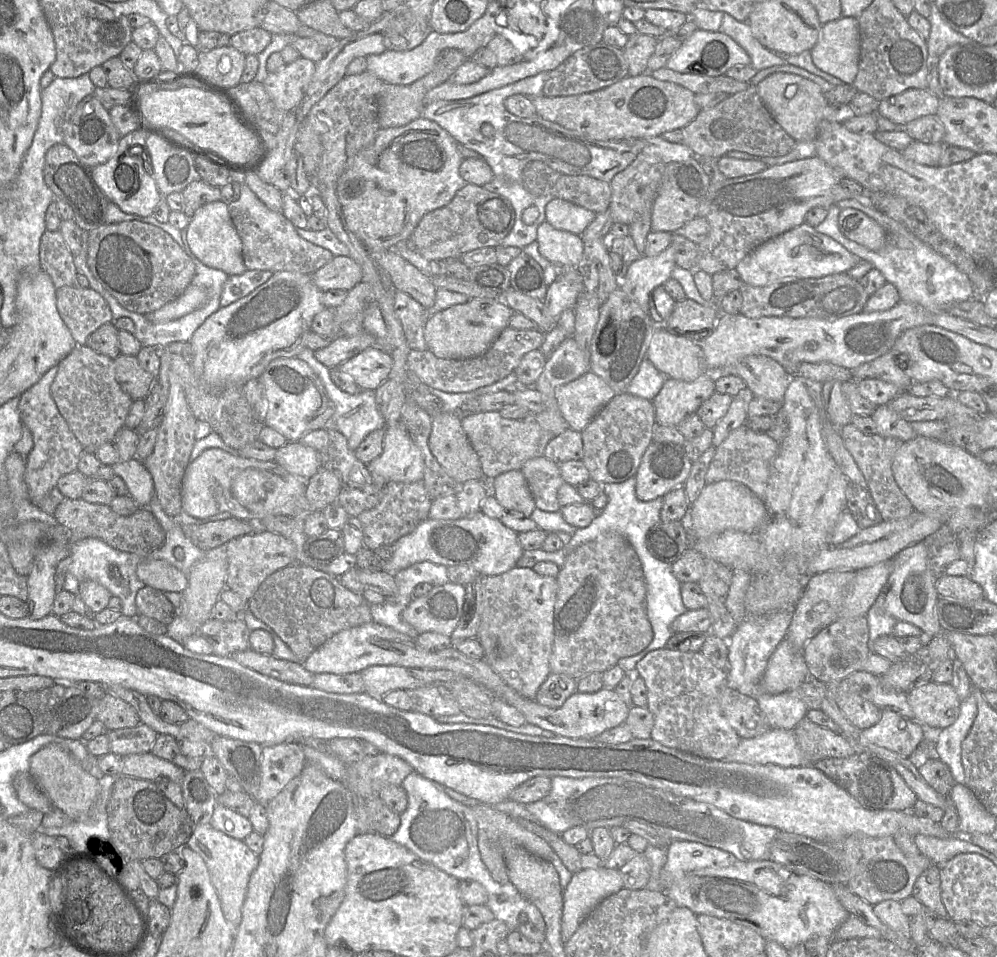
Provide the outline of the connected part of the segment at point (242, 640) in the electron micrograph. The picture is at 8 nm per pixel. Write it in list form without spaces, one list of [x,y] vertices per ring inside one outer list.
[[[211,617],[198,629],[198,634],[212,645],[213,654],[221,657],[248,650],[250,632],[242,617],[232,621]]]

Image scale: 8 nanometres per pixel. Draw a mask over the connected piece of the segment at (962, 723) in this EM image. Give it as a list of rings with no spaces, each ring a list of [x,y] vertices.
[[[970,694],[961,701],[959,716],[953,724],[933,733],[933,755],[946,764],[955,783],[965,785],[961,761],[961,745],[977,715],[975,697]]]

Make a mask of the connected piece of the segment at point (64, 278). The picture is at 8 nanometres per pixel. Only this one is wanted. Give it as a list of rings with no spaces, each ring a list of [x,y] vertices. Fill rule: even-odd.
[[[59,230],[43,233],[39,249],[40,265],[56,288],[73,286],[77,274],[73,257]]]

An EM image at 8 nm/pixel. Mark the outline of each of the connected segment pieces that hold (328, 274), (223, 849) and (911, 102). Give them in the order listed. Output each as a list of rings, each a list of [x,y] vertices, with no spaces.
[[[334,256],[334,258],[311,275],[313,283],[323,292],[331,289],[351,290],[362,282],[360,265],[350,256]]]
[[[210,824],[195,825],[186,846],[198,853],[206,863],[211,882],[218,894],[225,919],[237,931],[242,920],[242,906],[250,876],[259,864],[259,856],[239,840],[216,830]]]
[[[908,89],[878,103],[877,114],[903,127],[917,118],[936,115],[940,99],[928,89]]]

